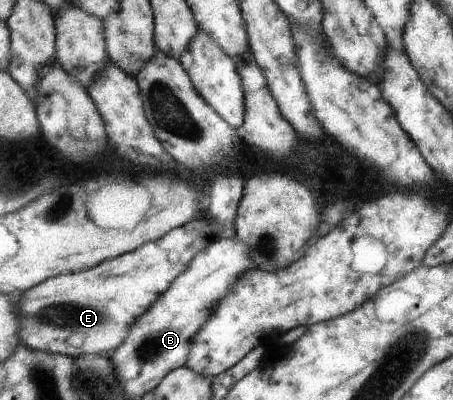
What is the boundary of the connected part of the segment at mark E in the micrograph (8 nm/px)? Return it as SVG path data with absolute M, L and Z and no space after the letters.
M207 214L200 215L186 225L171 231L159 242L148 242L138 250L121 255L119 258L103 261L91 270L62 274L53 277L38 287L25 292L19 307L23 319L24 344L34 350L53 354L64 354L77 360L83 355L111 355L122 347L136 323L146 315L155 303L172 287L172 284L191 266L192 260L214 242L225 235L225 229Z

